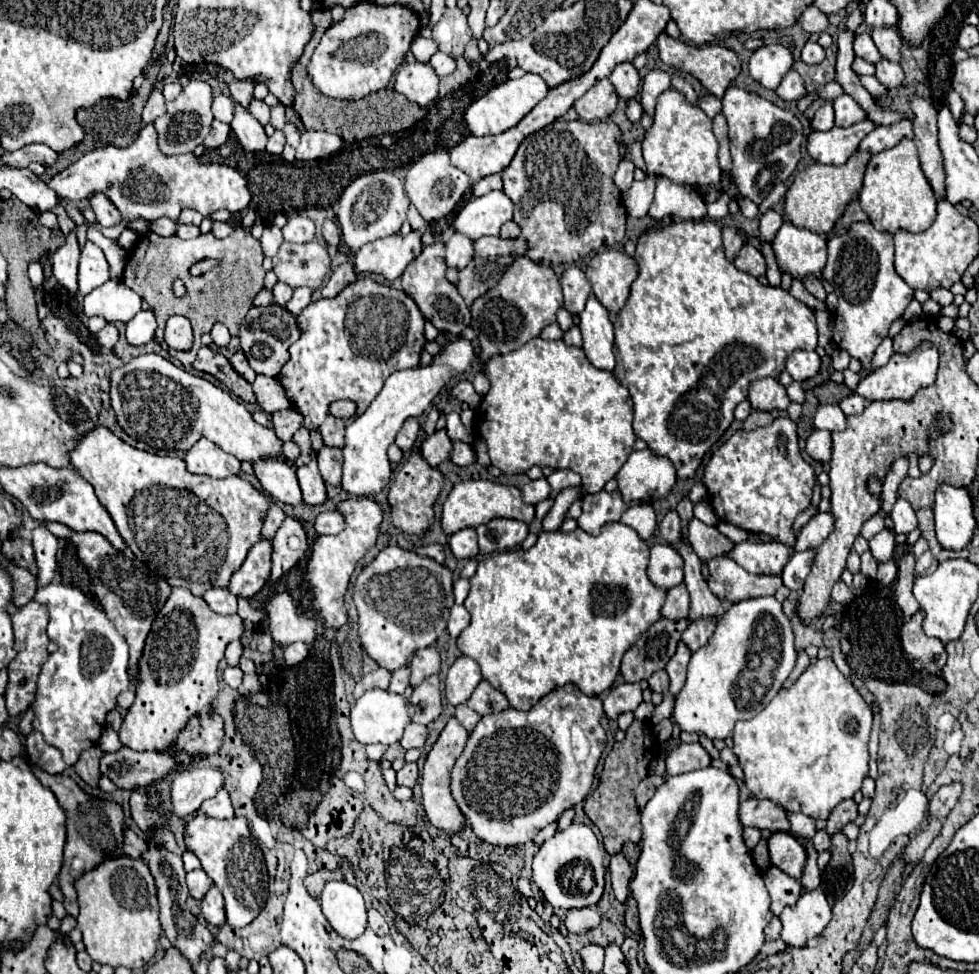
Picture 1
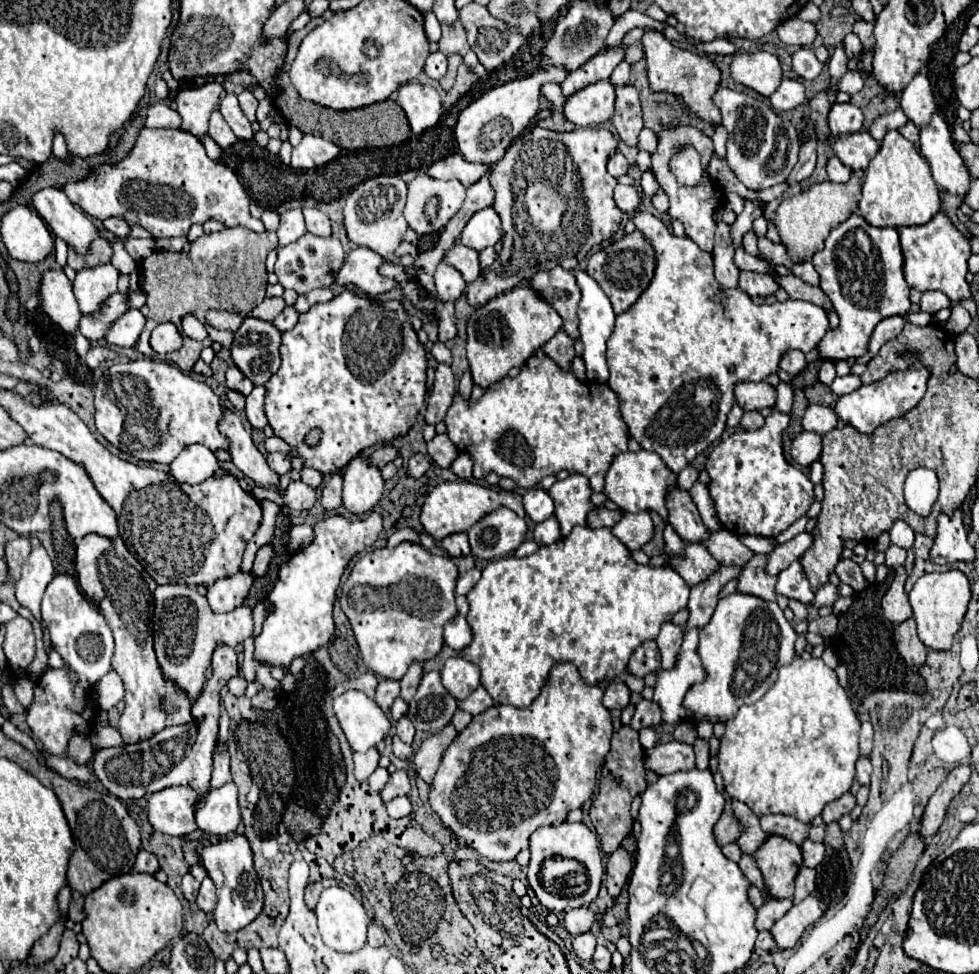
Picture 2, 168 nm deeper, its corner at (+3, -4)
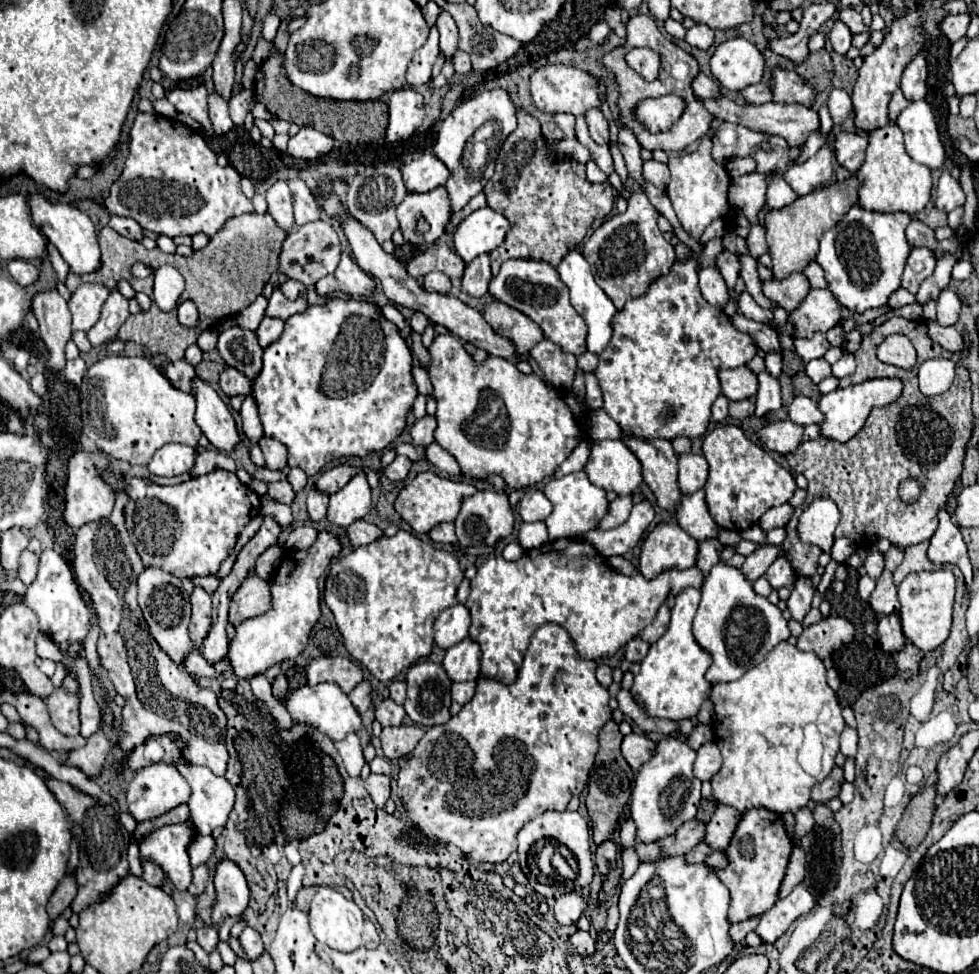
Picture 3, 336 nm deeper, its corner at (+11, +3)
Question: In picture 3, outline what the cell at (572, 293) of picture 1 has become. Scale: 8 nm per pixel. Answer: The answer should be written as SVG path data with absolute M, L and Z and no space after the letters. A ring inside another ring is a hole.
M507 260L503 262L499 274L489 284L491 296L497 300L521 310L525 316L533 318L547 340L557 342L565 352L571 352L575 356L585 352L585 336L587 336L587 324L585 320L575 312L575 308L569 302L569 290L565 282L559 278L559 272L547 264L547 262L535 262L535 260Z

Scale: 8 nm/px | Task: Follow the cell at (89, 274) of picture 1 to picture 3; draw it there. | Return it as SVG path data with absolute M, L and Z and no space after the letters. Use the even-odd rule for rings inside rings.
M81 282L71 294L69 310L73 314L73 330L89 330L99 320L101 306L109 296L109 288L101 282Z

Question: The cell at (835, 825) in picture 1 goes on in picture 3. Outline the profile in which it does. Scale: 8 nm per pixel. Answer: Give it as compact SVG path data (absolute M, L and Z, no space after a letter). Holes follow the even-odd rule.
M835 766L833 772L829 774L829 778L813 788L811 800L817 802L817 804L827 804L829 800L833 800L833 798L839 796L841 784L843 784L843 770L839 766Z

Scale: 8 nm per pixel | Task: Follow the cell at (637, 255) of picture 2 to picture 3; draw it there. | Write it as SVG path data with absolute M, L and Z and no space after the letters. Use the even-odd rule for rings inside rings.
M643 188L631 194L629 206L625 214L615 214L607 222L603 222L591 238L583 244L583 256L591 266L595 282L601 290L611 298L617 310L649 288L653 278L667 274L669 266L675 260L675 250L671 242L667 242L657 226L657 210L649 202Z

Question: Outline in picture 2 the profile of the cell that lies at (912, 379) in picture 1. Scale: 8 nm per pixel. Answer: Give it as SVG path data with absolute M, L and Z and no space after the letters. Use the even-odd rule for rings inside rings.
M915 361L909 369L905 371L895 371L895 373L889 373L885 379L877 381L877 383L871 383L871 385L863 385L859 387L857 391L849 393L849 395L841 395L837 405L835 405L835 413L837 417L855 427L859 433L873 433L879 425L883 425L885 421L891 421L891 419L899 419L903 417L907 411L911 411L925 395L925 383L929 379L929 371L919 363Z

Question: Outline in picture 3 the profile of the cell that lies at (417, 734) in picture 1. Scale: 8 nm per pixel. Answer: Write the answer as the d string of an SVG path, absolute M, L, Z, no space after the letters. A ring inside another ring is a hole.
M387 698L375 708L375 718L381 722L381 726L401 726L405 710L401 704L395 704L391 698Z

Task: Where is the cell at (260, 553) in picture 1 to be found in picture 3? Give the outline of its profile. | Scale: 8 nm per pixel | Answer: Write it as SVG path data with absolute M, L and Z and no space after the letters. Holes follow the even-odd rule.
M195 586L191 604L193 604L193 614L191 614L189 630L193 634L193 642L197 644L197 650L199 650L201 638L205 638L205 634L209 630L209 622L211 622L211 594L207 590L203 590L201 586Z

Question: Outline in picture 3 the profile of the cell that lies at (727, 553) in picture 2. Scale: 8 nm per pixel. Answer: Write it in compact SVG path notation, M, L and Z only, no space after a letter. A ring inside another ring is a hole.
M703 490L681 498L681 506L679 506L677 514L675 514L675 520L697 542L719 538L719 526L717 526L717 522L711 518L711 514L707 510Z

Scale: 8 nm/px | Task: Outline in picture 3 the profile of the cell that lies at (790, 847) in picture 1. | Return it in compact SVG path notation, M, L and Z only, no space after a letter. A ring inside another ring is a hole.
M753 808L743 812L737 830L733 834L733 840L725 850L729 858L729 866L725 870L717 870L721 882L725 882L725 886L729 886L731 890L729 920L733 924L741 922L741 918L763 914L777 902L779 886L785 876L791 850L793 850L793 842L785 832L779 814L769 812L765 808Z

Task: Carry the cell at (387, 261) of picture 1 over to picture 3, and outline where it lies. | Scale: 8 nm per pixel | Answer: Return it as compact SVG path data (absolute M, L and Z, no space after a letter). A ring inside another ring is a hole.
M341 252L341 262L337 270L315 284L321 296L329 296L331 292L345 292L349 296L371 296L375 290L375 280L367 272L363 272L349 252Z

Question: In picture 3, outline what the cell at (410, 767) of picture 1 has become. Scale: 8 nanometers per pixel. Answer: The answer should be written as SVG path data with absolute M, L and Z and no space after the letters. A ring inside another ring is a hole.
M369 774L369 778L365 780L365 788L371 794L373 802L383 808L389 794L391 794L391 776L383 776L383 774Z

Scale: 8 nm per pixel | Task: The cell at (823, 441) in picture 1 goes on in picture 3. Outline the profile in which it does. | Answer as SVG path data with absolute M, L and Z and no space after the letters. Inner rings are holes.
M791 420L773 422L759 432L759 438L767 444L767 448L771 448L779 454L791 454L803 442L803 426L799 426Z

